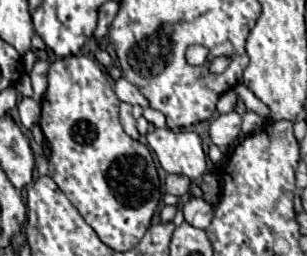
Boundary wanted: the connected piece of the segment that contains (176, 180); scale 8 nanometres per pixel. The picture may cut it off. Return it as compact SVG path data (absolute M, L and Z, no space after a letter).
M168 175L166 177L166 193L170 195L184 195L188 191L188 185L190 185L190 179L186 179L184 175Z

